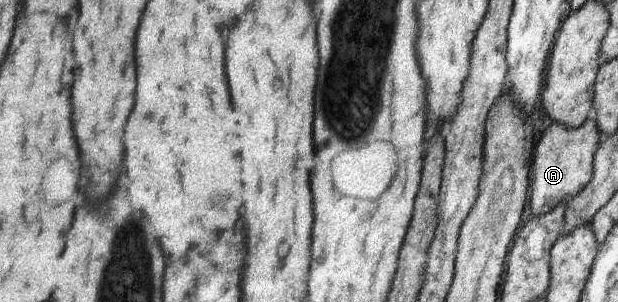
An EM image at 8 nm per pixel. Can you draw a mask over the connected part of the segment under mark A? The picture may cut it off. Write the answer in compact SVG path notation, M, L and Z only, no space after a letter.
M591 115L578 128L564 128L561 124L550 123L533 148L530 167L530 194L528 208L534 217L544 216L558 202L576 196L588 182L592 174L592 158L602 134L594 124Z

